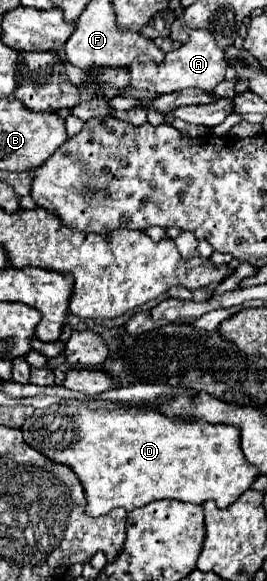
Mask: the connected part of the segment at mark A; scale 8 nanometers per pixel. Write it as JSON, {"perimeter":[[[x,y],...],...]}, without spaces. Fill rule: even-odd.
{"perimeter":[[[190,29],[190,41],[180,45],[176,51],[170,51],[164,59],[164,63],[154,65],[154,61],[146,55],[134,59],[130,65],[130,87],[134,89],[146,89],[152,93],[174,93],[182,89],[202,89],[212,91],[220,81],[224,81],[226,63],[224,63],[224,51],[216,45],[210,31],[202,29]]]}

